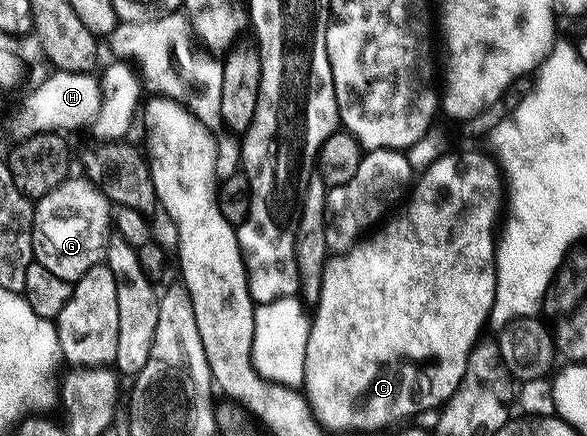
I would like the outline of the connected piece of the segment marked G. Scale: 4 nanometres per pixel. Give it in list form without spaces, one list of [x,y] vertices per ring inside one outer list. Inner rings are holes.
[[[63,179],[56,190],[37,197],[32,208],[32,239],[37,263],[58,278],[77,282],[88,270],[103,263],[112,235],[112,203],[95,181]]]

